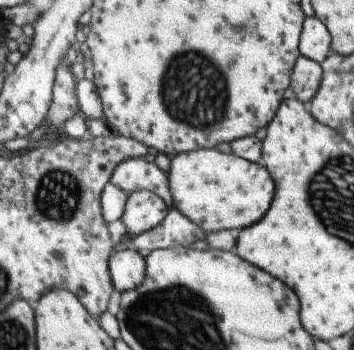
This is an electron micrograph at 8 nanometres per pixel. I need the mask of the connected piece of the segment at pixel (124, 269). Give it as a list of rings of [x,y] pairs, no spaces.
[[[128,249],[116,251],[110,259],[110,271],[116,290],[128,292],[137,289],[145,281],[147,259]]]

